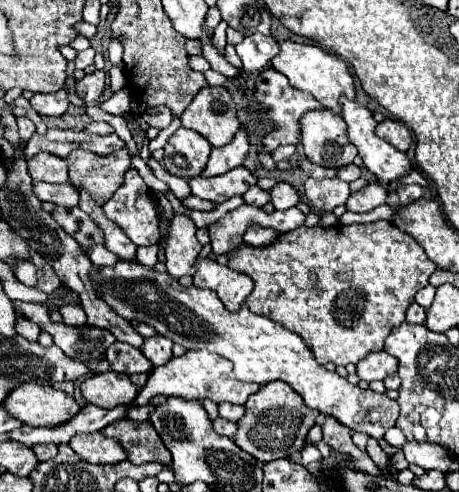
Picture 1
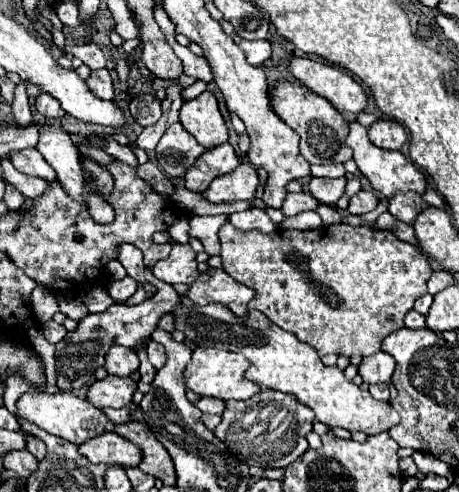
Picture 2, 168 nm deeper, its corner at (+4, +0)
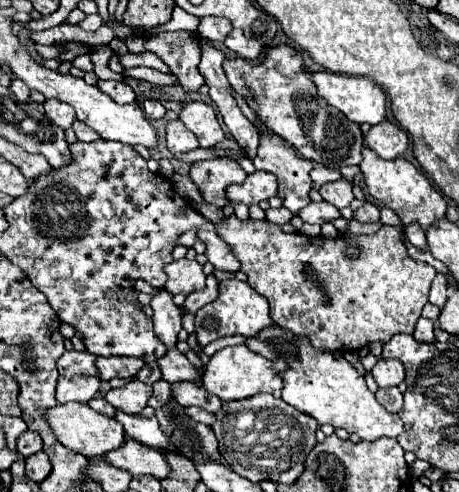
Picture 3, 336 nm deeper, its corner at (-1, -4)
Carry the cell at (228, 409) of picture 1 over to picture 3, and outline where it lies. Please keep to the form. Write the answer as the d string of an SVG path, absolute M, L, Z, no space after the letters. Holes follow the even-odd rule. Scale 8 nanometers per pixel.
M193 382L171 384L171 394L177 396L179 404L197 406L197 408L203 408L213 414L221 408L221 400L217 400L217 396L209 396L203 388L197 388Z

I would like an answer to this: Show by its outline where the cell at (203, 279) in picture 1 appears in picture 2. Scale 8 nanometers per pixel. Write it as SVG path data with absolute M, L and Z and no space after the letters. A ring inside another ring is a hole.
M210 268L208 272L202 272L196 282L188 290L188 298L198 304L222 304L230 308L236 316L248 316L248 302L252 300L254 290L236 282L232 276L228 276L224 270Z

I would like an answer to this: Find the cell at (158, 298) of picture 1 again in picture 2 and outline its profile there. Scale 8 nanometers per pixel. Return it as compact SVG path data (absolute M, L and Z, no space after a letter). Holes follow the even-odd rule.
M180 304L176 308L176 328L182 330L186 338L196 342L200 348L228 348L246 356L250 362L254 360L254 364L246 370L248 380L258 382L262 388L272 388L296 396L300 404L314 410L318 422L330 428L340 426L350 432L360 430L364 434L380 434L400 422L400 414L388 402L374 400L370 392L348 380L338 366L326 366L312 346L300 342L292 332L272 324L256 310L250 310L248 320L244 320L220 304L194 306L190 312L184 304Z

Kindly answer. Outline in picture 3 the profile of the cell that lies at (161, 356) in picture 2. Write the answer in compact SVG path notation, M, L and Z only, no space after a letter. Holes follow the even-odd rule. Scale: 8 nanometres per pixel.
M177 348L173 352L167 352L161 360L157 360L159 370L163 374L163 380L167 382L193 382L197 376L197 370L191 366L191 362L181 354Z

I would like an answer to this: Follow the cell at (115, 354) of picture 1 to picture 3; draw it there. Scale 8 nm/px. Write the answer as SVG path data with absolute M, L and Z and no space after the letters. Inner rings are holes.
M99 356L97 368L101 370L101 380L111 378L133 378L145 366L143 360L131 356Z

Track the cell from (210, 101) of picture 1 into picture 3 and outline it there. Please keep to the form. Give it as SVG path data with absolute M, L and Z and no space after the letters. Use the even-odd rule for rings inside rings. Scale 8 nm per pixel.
M189 102L183 106L179 120L197 136L203 148L215 146L225 138L215 110L205 102Z

